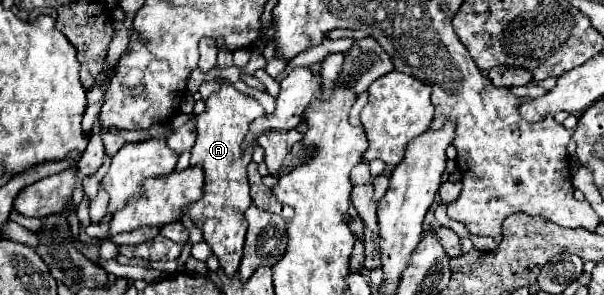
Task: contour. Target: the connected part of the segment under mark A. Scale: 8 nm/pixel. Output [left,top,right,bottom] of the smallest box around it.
[185,80,263,276]

